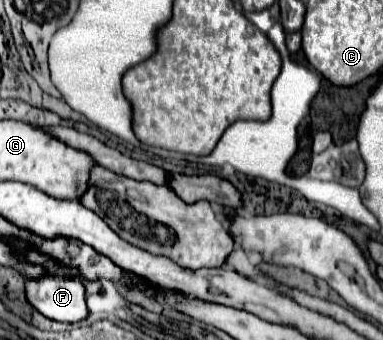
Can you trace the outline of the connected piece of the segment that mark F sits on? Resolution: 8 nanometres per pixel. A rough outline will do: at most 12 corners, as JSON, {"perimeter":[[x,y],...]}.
{"perimeter":[[78,277],[26,281],[28,301],[48,319],[88,317]]}

